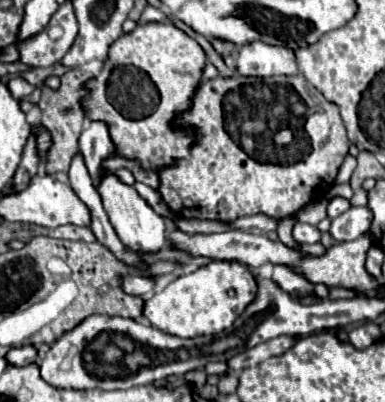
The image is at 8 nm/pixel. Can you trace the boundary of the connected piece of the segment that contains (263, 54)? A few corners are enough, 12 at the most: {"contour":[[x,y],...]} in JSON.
{"contour":[[262,41],[238,51],[250,77],[298,75],[294,51]]}

